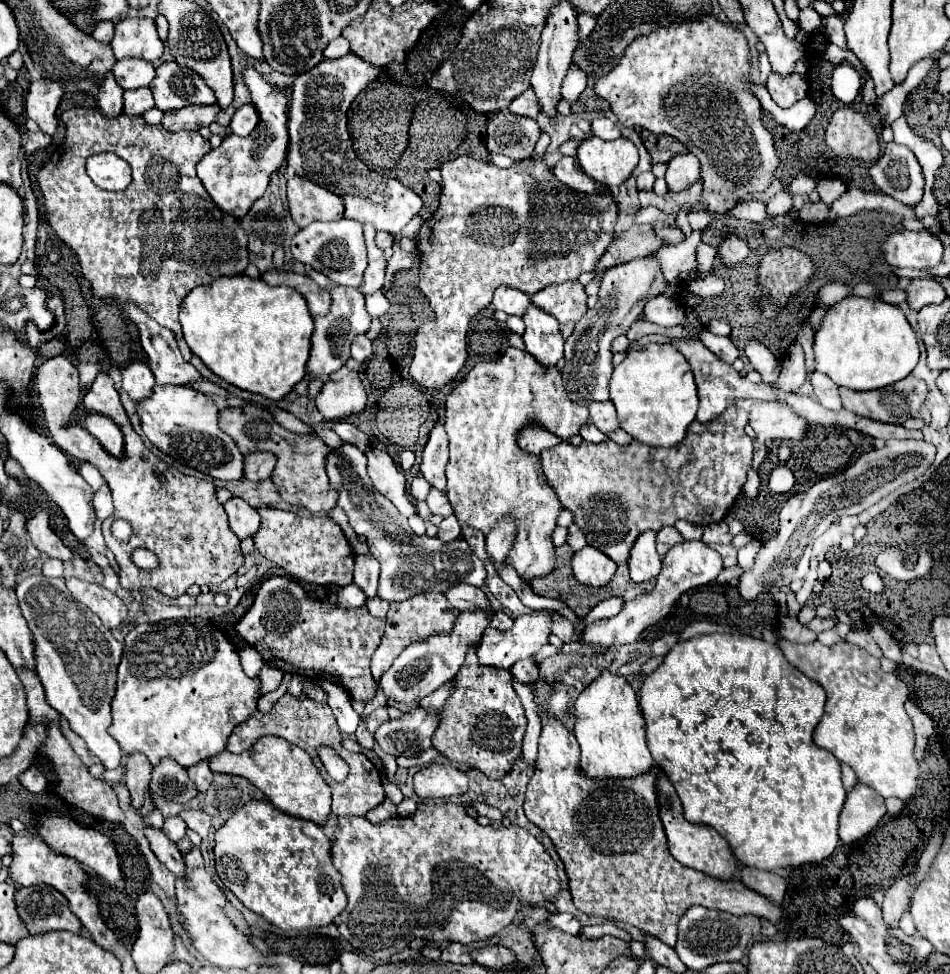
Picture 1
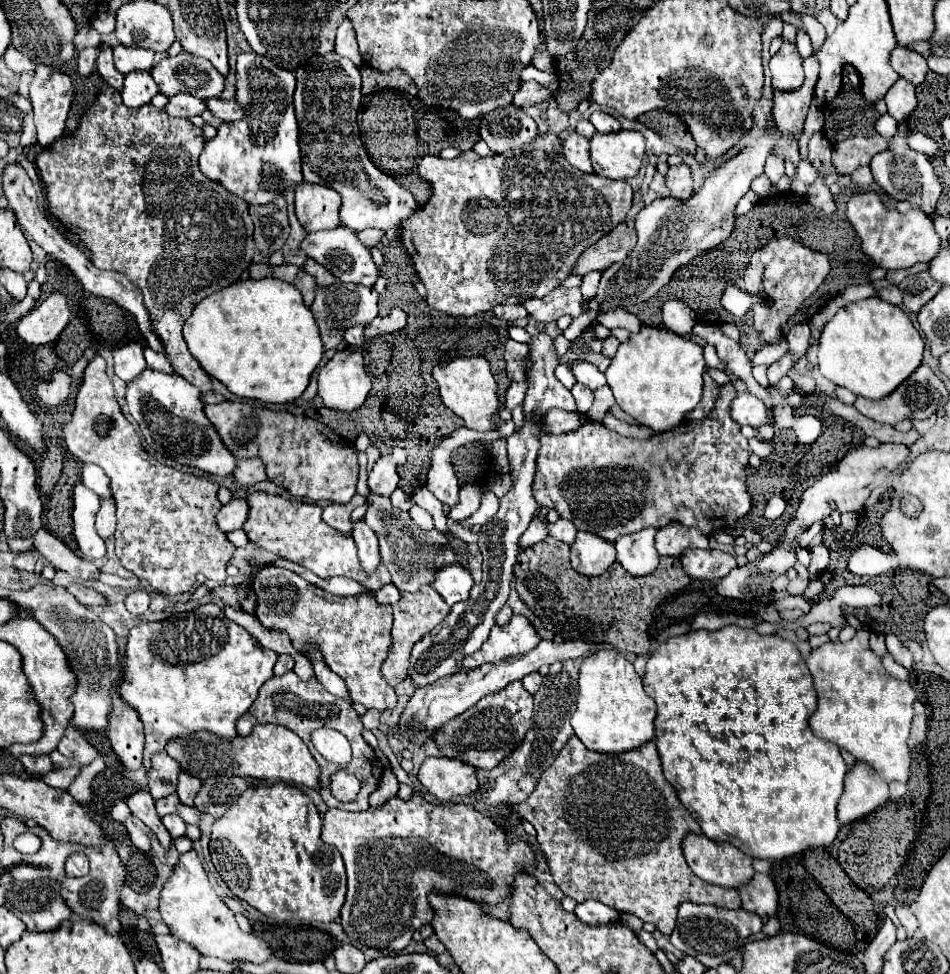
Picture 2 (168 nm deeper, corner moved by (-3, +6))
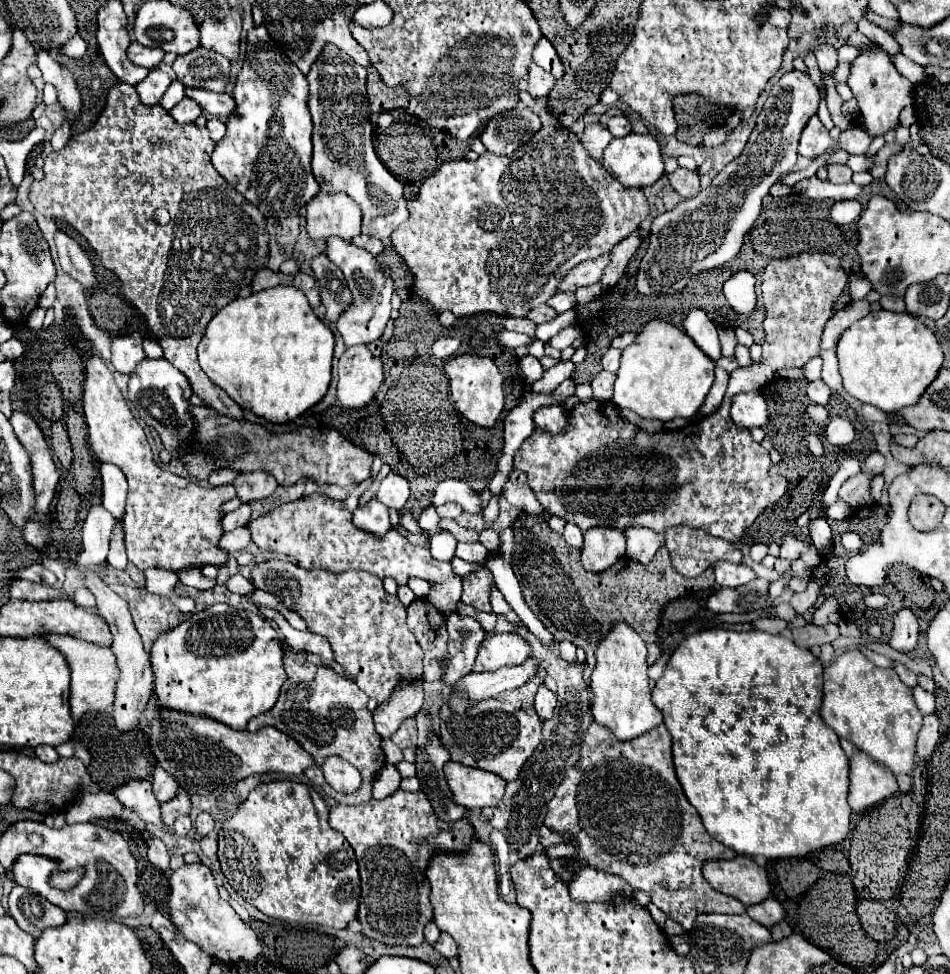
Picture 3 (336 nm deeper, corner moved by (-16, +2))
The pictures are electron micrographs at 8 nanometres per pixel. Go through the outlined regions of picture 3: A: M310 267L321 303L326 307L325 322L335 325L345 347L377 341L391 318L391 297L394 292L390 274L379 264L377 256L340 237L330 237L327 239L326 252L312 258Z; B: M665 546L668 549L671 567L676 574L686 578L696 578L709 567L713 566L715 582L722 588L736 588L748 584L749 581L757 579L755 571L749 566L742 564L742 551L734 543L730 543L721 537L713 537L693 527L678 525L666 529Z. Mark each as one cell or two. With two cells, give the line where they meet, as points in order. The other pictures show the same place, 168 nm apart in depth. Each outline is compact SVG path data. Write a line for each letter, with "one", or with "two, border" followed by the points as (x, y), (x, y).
A: two, border (325, 253), (343, 275), (351, 295), (351, 302), (337, 317), (335, 324)
B: two, border (741, 563), (718, 560), (713, 566)

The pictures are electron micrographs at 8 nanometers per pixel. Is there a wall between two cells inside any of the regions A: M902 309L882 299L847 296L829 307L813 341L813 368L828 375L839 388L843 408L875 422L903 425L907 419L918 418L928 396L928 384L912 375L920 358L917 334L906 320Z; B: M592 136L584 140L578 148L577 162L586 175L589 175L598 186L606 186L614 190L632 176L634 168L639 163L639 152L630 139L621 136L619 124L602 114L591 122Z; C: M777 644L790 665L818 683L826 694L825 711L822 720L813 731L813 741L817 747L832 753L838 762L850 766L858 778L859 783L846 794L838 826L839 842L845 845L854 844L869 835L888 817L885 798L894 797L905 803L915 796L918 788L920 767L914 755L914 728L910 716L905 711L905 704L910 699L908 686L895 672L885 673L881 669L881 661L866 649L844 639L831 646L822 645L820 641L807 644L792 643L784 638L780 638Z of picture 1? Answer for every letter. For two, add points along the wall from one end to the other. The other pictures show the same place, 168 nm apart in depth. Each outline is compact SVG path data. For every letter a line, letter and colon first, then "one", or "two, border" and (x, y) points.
A: two, border (911, 374), (896, 382), (871, 390), (853, 390), (843, 386), (839, 388)
B: two, border (592, 135), (608, 140), (621, 136)
C: two, border (859, 782), (864, 782), (871, 786), (884, 798)

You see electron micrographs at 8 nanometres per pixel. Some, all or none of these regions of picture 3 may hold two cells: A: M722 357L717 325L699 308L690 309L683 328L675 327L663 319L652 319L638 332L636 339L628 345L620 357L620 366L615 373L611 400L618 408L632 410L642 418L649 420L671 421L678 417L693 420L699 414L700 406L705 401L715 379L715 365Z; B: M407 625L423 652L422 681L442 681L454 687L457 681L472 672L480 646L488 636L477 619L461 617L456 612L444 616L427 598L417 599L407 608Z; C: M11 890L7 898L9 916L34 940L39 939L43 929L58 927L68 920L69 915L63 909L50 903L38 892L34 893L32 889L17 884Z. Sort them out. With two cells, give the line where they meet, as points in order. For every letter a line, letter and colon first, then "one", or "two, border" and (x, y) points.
A: two, border (682, 328), (697, 346), (714, 364)
B: two, border (446, 616), (446, 652), (448, 656), (443, 661), (441, 680)
C: one

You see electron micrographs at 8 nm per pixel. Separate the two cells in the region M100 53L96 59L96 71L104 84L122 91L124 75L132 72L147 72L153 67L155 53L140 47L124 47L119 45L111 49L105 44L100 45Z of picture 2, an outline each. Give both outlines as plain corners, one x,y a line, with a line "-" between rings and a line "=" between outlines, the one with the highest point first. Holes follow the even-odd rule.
105,44
100,45
100,53
96,59
96,71
103,79
104,84
116,89
117,92
122,91
124,85
124,75
115,68
114,53
110,47
=
119,45
112,49
114,64
122,75
132,72
147,72
153,67
155,53
140,47
124,47

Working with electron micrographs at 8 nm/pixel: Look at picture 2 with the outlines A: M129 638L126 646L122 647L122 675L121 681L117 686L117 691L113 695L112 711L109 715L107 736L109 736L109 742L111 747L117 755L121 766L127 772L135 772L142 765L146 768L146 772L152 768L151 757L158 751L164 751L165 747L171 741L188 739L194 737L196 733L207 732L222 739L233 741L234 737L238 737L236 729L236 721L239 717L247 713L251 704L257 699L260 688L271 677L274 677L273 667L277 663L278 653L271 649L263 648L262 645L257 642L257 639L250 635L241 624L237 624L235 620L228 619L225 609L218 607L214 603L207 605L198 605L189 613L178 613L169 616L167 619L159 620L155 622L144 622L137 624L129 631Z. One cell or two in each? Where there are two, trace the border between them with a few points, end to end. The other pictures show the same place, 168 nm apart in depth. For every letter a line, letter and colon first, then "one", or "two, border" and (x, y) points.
A: two, border (118, 691), (120, 698), (136, 713), (142, 724), (144, 736), (142, 764)

